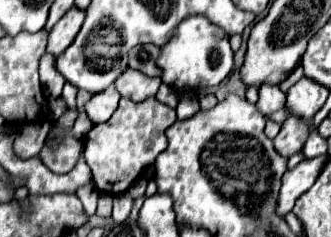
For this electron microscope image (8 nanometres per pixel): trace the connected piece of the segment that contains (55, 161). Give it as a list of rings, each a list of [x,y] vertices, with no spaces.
[[[79,89],[76,96],[77,109],[68,109],[59,120],[57,124],[60,126],[58,133],[49,133],[46,141],[52,137],[60,137],[60,143],[56,147],[49,147],[48,143],[42,147],[40,151],[40,161],[58,175],[64,175],[68,171],[72,171],[72,167],[76,165],[78,157],[83,154],[84,145],[81,140],[72,137],[71,127],[78,115],[84,111],[84,105],[92,97],[89,92]]]

